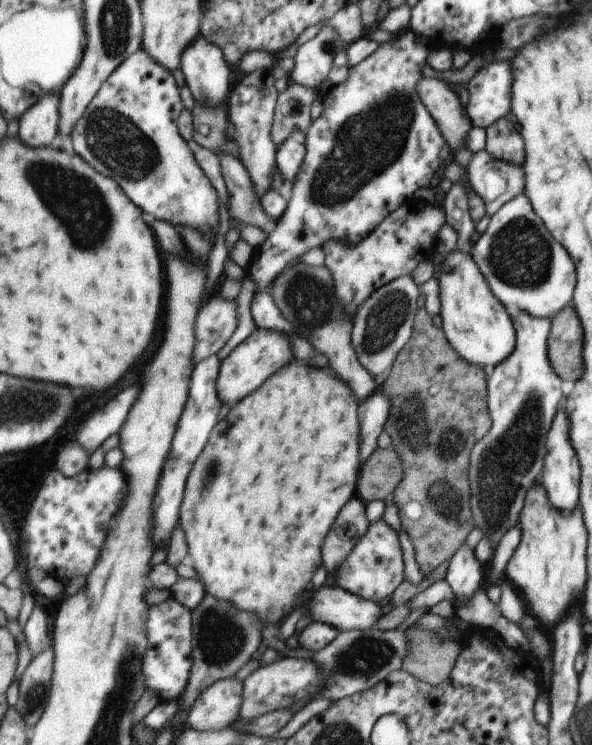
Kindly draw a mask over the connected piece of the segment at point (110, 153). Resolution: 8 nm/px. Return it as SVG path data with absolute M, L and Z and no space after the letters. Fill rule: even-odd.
M139 49L109 76L102 89L91 101L78 125L70 134L72 147L97 172L111 177L122 186L131 200L139 204L145 212L153 214L159 220L171 224L191 224L193 228L211 228L212 239L219 226L219 194L213 188L211 180L205 176L195 154L191 152L186 137L179 132L178 120L184 105L182 92L177 86L175 76L150 52Z

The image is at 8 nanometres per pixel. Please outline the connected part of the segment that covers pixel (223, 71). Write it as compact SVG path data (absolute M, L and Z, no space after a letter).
M201 34L194 43L189 44L182 54L182 65L180 70L184 74L185 82L193 91L196 102L202 105L217 106L225 103L225 98L229 97L231 89L231 64L227 60L224 50L207 36Z

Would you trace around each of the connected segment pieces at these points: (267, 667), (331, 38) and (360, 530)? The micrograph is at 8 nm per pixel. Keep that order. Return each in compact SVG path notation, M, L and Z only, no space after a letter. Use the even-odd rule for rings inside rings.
M277 652L273 662L258 667L245 677L242 684L242 704L237 718L239 722L236 720L235 725L248 723L263 713L287 709L295 701L312 697L320 689L320 677L318 668L311 659L286 657Z
M323 25L313 38L293 51L294 65L287 74L289 83L299 83L319 92L332 67L332 57L346 47L333 27Z
M356 496L347 500L343 508L339 510L337 518L333 520L323 546L321 546L321 558L323 566L327 570L327 582L334 584L331 580L331 572L335 566L347 556L360 536L367 530L368 520L365 514L364 503Z

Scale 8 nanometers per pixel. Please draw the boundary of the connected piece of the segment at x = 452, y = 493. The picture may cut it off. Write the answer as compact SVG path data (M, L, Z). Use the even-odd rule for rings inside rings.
M418 308L412 320L411 336L396 354L389 376L382 377L381 390L391 400L389 416L385 419L383 431L390 436L390 446L398 450L403 461L403 480L394 488L391 499L398 508L400 526L408 534L415 562L423 578L426 578L429 572L435 572L439 564L447 562L462 544L467 544L467 536L471 536L471 529L476 527L471 514L471 488L467 470L471 446L491 428L491 413L488 412L487 404L489 371L488 367L472 365L460 358L454 348L451 348L446 332L439 328L439 324L435 324L435 316L429 316L425 309ZM403 398L415 398L417 402L421 400L421 404L417 404L417 408L411 404L403 404ZM409 502L417 502L421 506L421 515L417 518L405 516L405 506Z

